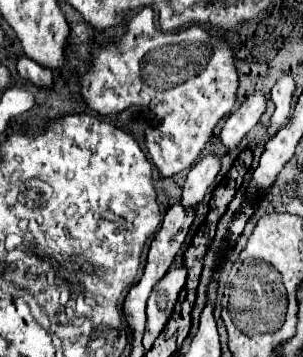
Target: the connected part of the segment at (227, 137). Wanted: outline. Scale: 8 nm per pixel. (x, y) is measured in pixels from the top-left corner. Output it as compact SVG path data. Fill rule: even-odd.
M259 93L249 95L245 99L245 103L227 117L227 121L219 133L219 139L225 145L225 149L227 151L235 149L239 145L239 141L245 137L245 133L251 131L253 125L261 119L263 113L265 113L265 97Z

